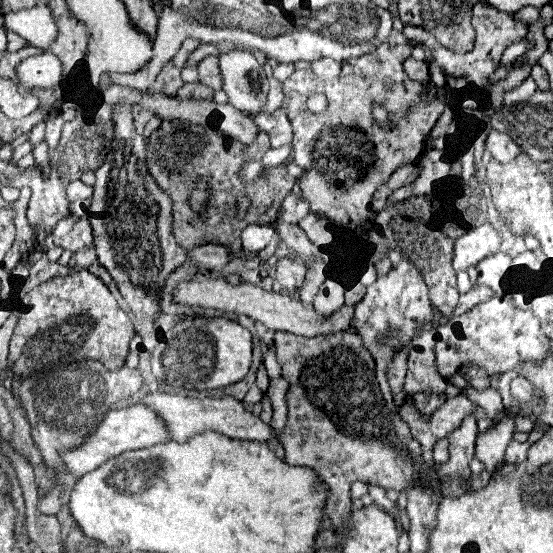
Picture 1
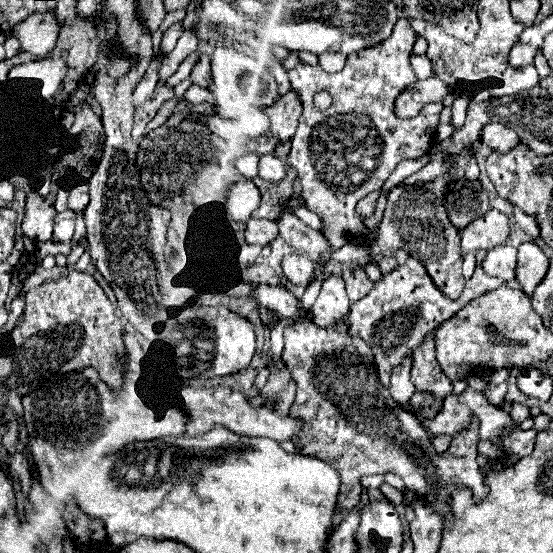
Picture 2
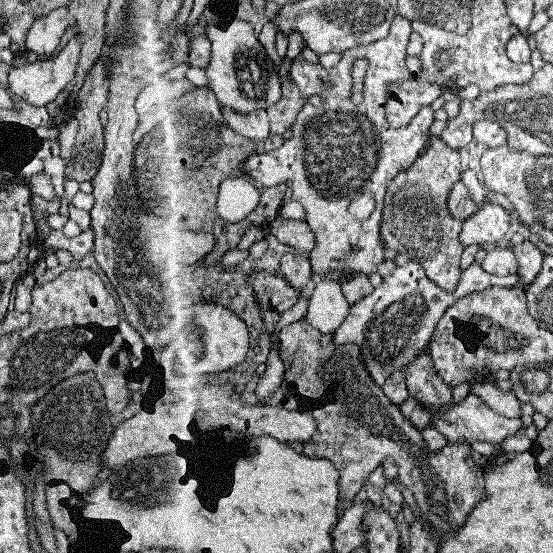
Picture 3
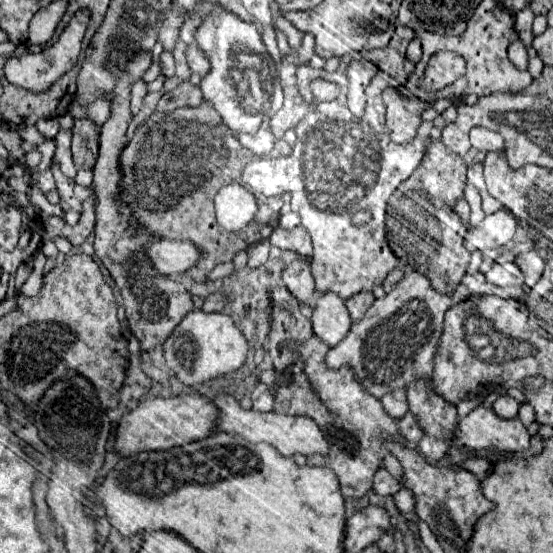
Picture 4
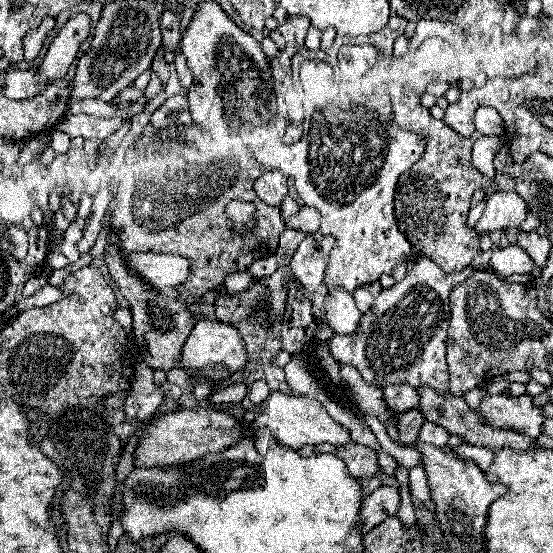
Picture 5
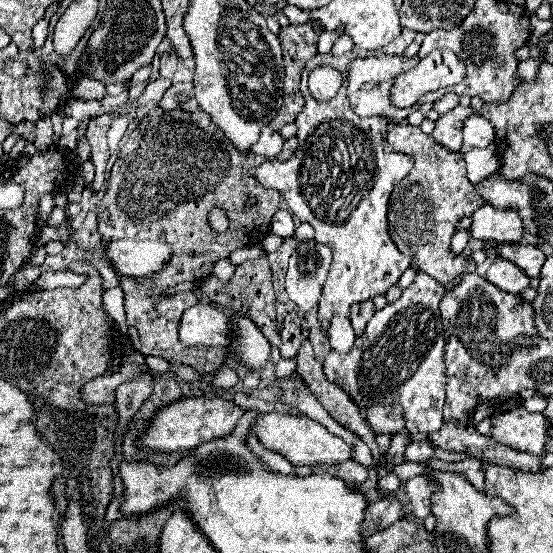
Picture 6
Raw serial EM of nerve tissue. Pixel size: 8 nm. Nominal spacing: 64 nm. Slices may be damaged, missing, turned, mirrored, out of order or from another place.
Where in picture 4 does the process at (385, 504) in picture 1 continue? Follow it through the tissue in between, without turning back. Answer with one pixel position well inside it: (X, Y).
(405, 500)

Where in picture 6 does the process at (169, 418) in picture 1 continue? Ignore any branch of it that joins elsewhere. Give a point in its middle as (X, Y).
(305, 442)

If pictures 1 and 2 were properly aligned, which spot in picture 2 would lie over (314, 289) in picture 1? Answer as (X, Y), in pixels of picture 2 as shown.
(318, 281)

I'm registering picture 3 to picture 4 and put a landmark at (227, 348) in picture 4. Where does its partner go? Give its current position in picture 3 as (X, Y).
(226, 339)

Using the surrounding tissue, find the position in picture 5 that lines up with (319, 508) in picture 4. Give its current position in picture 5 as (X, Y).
(326, 493)

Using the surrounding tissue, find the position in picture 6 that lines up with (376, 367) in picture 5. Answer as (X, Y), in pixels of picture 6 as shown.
(369, 382)

